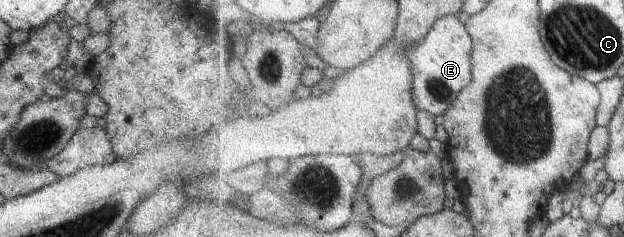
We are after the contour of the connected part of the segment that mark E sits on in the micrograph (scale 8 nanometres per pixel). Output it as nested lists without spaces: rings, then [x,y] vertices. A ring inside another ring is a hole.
[[[456,16],[438,19],[424,41],[412,45],[406,53],[414,65],[413,93],[416,107],[431,115],[443,116],[460,91],[472,83],[473,40],[465,25]]]

